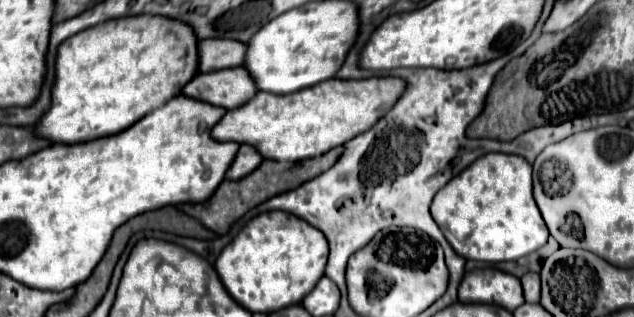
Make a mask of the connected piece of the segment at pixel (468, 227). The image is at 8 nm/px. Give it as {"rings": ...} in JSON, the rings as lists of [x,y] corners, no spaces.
{"rings":[[[516,154],[480,156],[434,196],[432,218],[454,252],[478,262],[518,260],[542,248],[550,236],[532,198],[532,164]]]}

